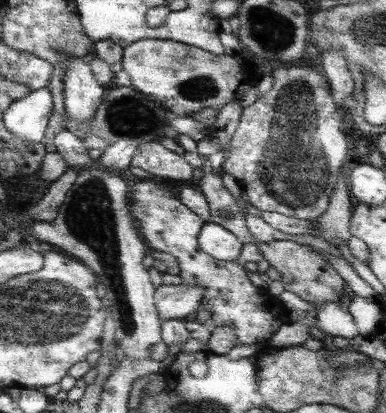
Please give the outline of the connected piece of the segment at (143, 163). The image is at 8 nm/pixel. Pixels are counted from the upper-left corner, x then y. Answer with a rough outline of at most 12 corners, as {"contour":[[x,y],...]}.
{"contour":[[159,141],[139,142],[130,166],[184,181],[194,170]]}

